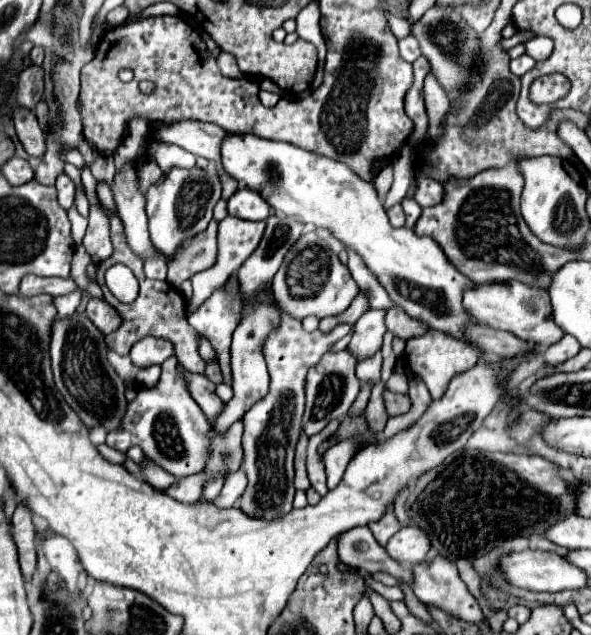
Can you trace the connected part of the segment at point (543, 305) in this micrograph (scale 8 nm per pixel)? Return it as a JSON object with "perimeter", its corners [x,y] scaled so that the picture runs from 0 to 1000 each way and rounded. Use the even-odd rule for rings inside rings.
{"perimeter":[[[878,444],[807,450],[804,457],[790,457],[783,463],[783,482],[790,485],[794,494],[804,498],[807,507],[827,510],[831,517],[841,517],[841,520],[858,520],[892,539],[902,535],[915,548],[929,548],[956,529],[953,520],[946,520],[946,513],[939,513],[932,501],[929,463],[922,463],[919,457],[885,450]]]}

